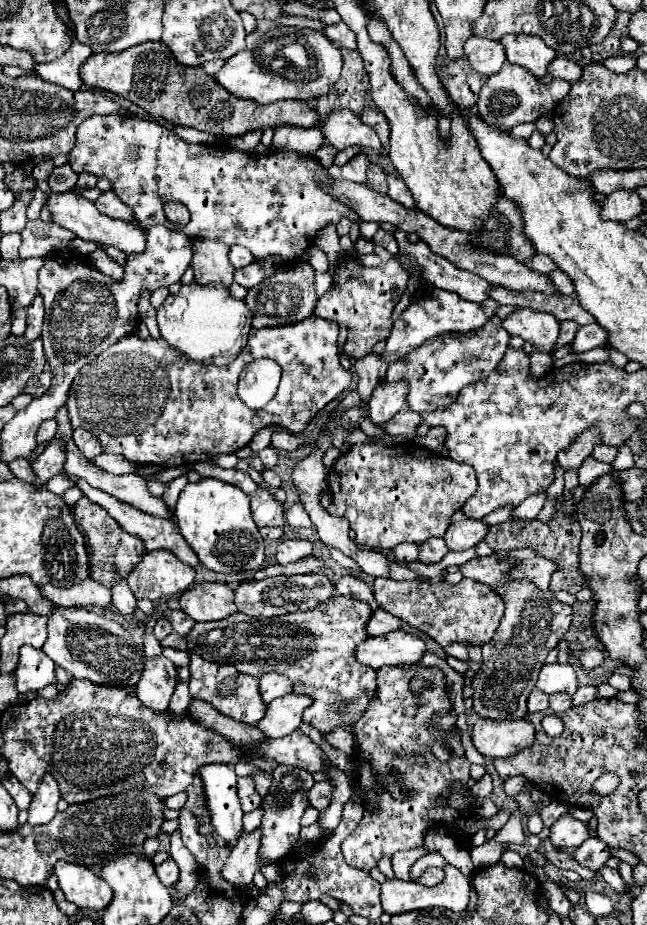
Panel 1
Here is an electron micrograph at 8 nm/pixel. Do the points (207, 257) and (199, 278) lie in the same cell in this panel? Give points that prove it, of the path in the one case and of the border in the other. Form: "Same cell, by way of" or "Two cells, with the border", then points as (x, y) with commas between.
Same cell, by way of (198, 267)

